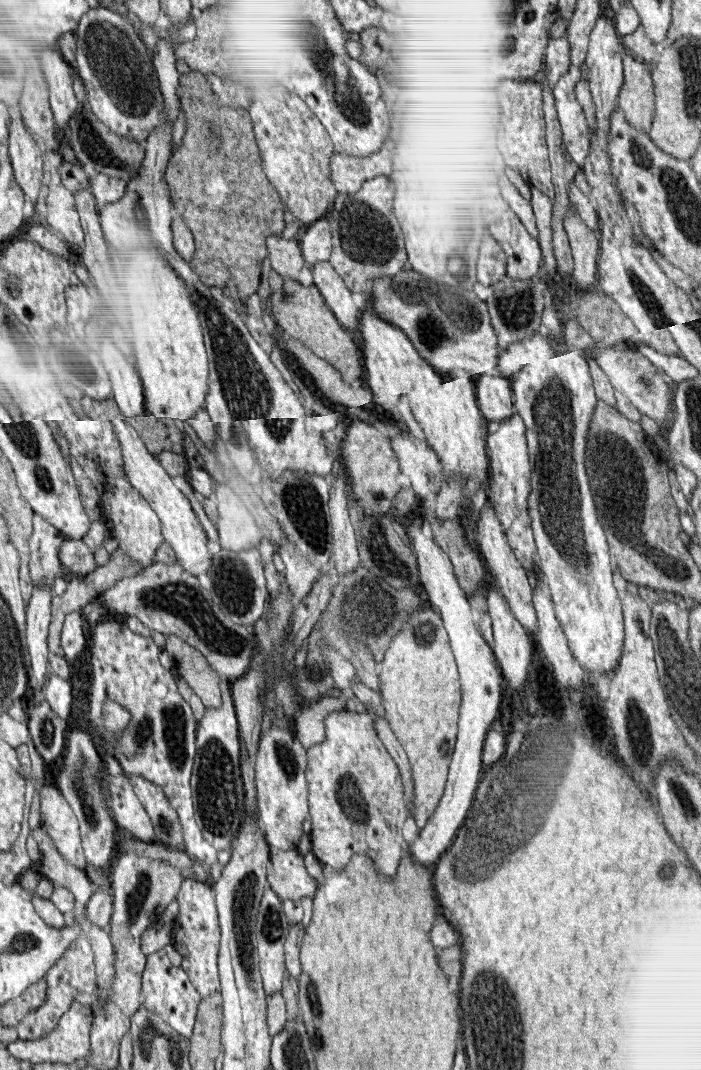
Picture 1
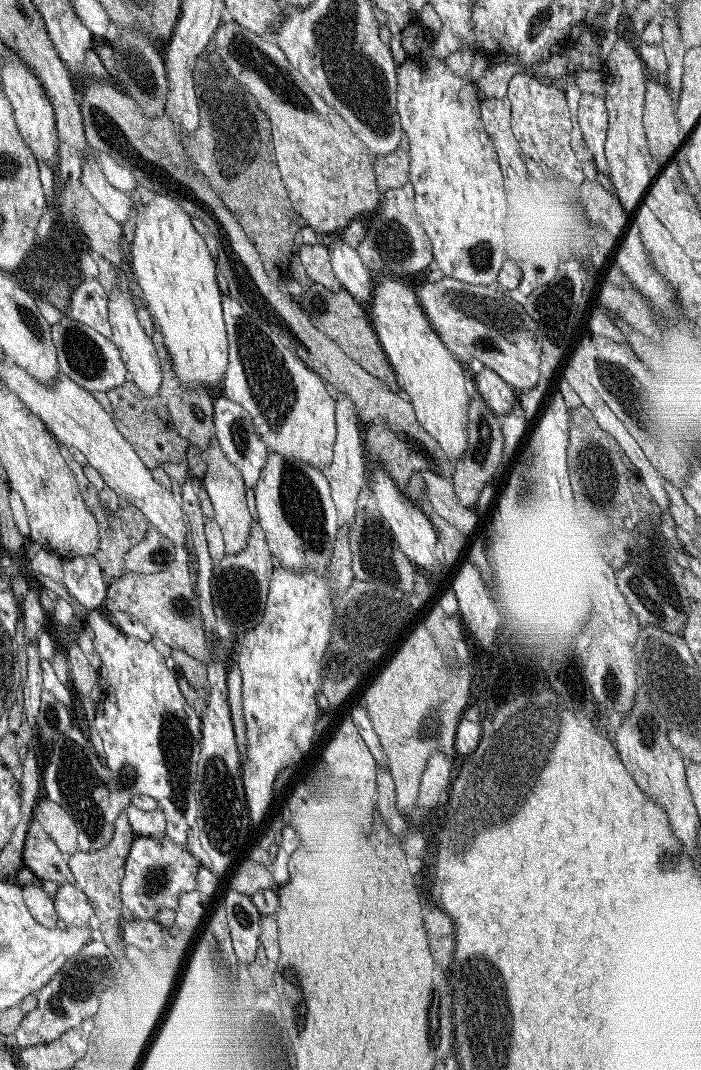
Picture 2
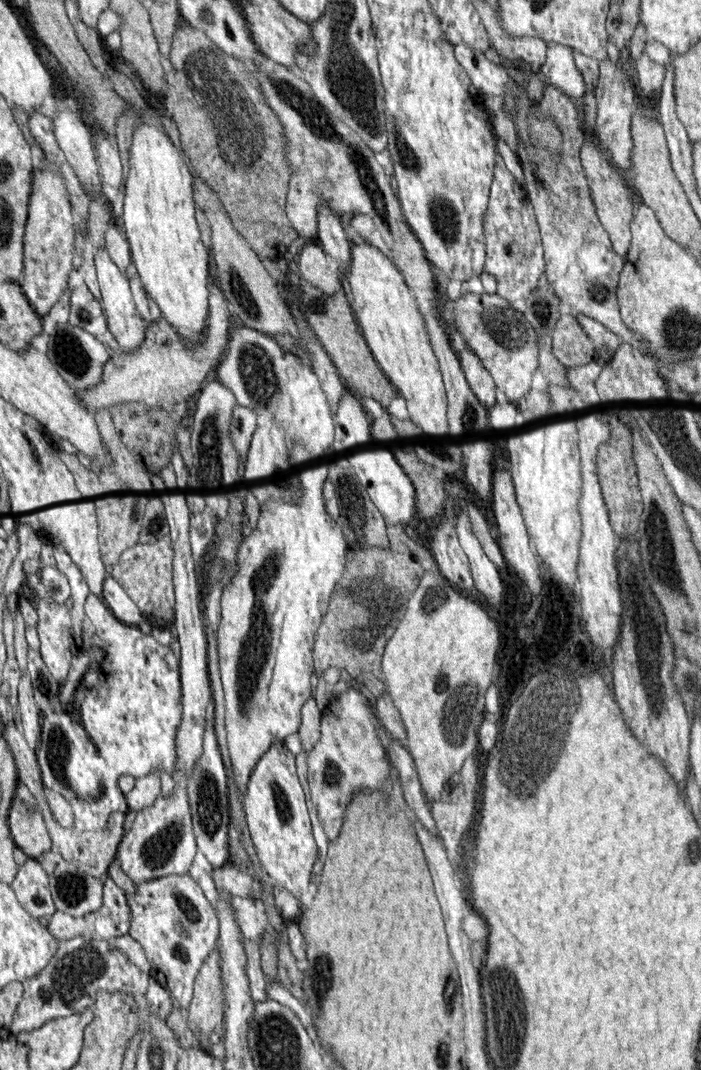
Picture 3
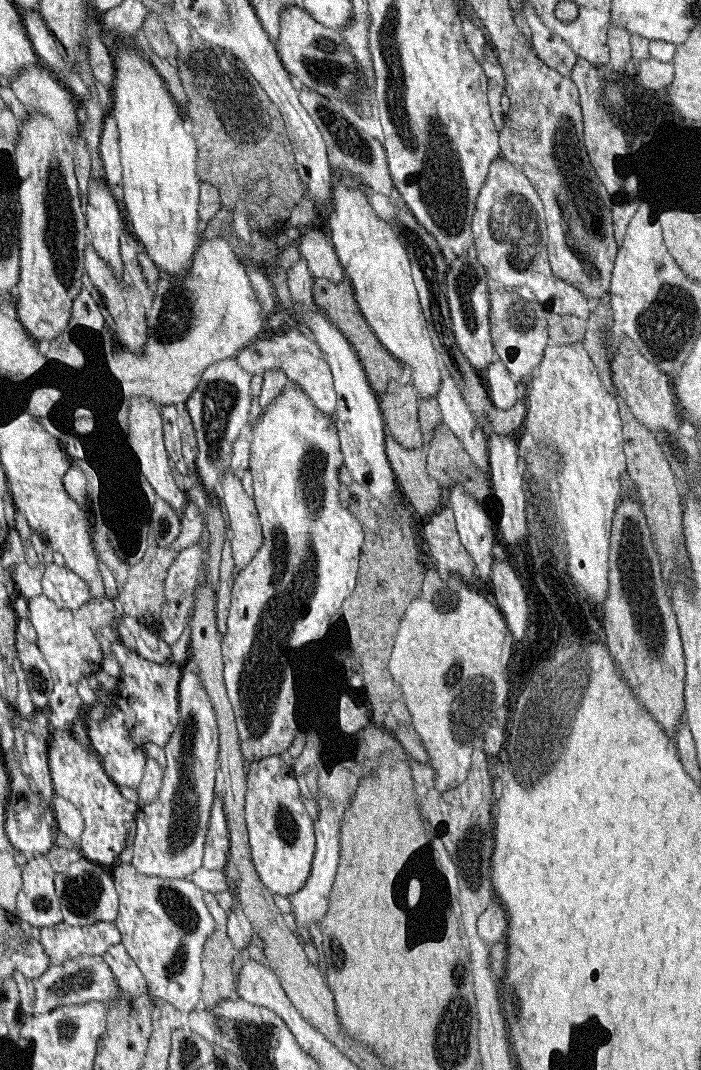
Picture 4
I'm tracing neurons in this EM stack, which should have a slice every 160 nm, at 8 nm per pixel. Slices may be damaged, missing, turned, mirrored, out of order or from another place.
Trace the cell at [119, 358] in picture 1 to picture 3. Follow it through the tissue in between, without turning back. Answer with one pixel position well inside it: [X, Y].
[126, 324]

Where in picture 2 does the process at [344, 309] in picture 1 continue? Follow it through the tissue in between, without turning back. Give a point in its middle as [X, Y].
[345, 261]

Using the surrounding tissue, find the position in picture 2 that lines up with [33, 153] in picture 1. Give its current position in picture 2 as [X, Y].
[50, 153]

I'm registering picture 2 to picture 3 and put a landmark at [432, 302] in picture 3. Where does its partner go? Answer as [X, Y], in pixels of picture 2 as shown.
[442, 296]

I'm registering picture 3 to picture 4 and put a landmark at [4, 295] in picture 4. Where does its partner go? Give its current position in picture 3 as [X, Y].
[4, 299]

